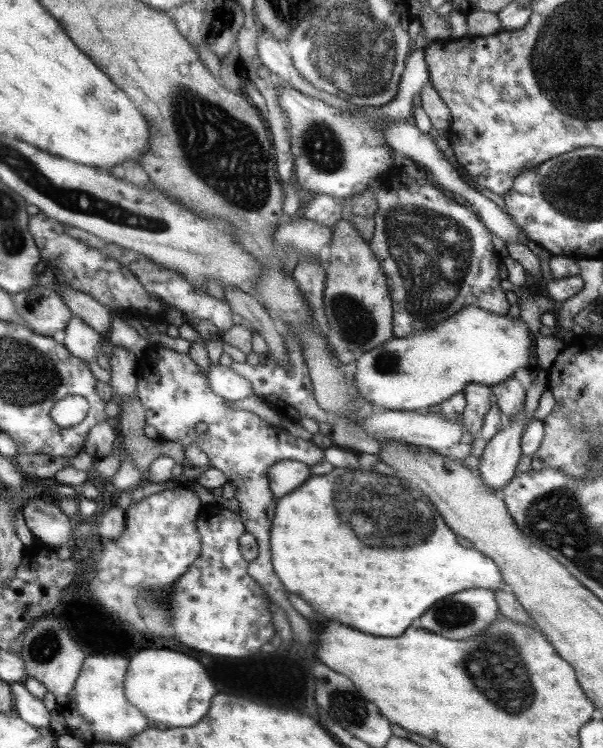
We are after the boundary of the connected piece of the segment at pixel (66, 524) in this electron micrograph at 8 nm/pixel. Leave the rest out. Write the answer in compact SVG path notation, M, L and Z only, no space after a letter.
M33 498L22 513L29 532L45 545L59 547L73 541L70 518L52 501Z

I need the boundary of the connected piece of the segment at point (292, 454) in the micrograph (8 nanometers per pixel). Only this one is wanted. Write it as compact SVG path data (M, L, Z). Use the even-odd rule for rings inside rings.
M151 344L143 356L138 358L135 371L139 378L137 394L146 410L146 424L153 426L157 436L163 441L179 442L183 450L187 445L197 445L206 454L210 466L220 470L228 482L235 485L234 498L239 502L238 515L241 517L244 532L251 534L258 545L257 557L252 562L247 562L247 573L265 591L266 596L269 596L281 610L285 610L295 640L301 646L311 644L313 632L309 630L309 624L289 606L285 590L271 570L269 520L265 515L265 508L273 500L273 495L268 487L266 470L274 462L287 459L311 467L323 460L324 450L311 440L303 440L279 426L268 425L252 412L227 407L223 403L225 399L208 387L206 376L199 371L199 367L193 363L188 353L177 353L172 349ZM195 424L203 424L205 430L196 433Z

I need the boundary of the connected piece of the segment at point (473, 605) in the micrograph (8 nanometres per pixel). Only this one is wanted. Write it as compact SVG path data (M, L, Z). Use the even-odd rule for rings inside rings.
M481 587L460 590L441 598L439 602L435 602L429 610L425 610L425 614L419 618L419 626L423 630L429 630L433 634L440 634L451 640L459 640L459 638L467 638L473 636L477 632L483 630L493 619L499 616L499 609L495 603L493 591Z

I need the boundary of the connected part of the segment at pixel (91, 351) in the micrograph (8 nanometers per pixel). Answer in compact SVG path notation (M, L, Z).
M71 315L64 328L65 338L62 346L75 358L86 362L93 362L99 354L101 344L99 344L100 334L87 326L80 318Z

